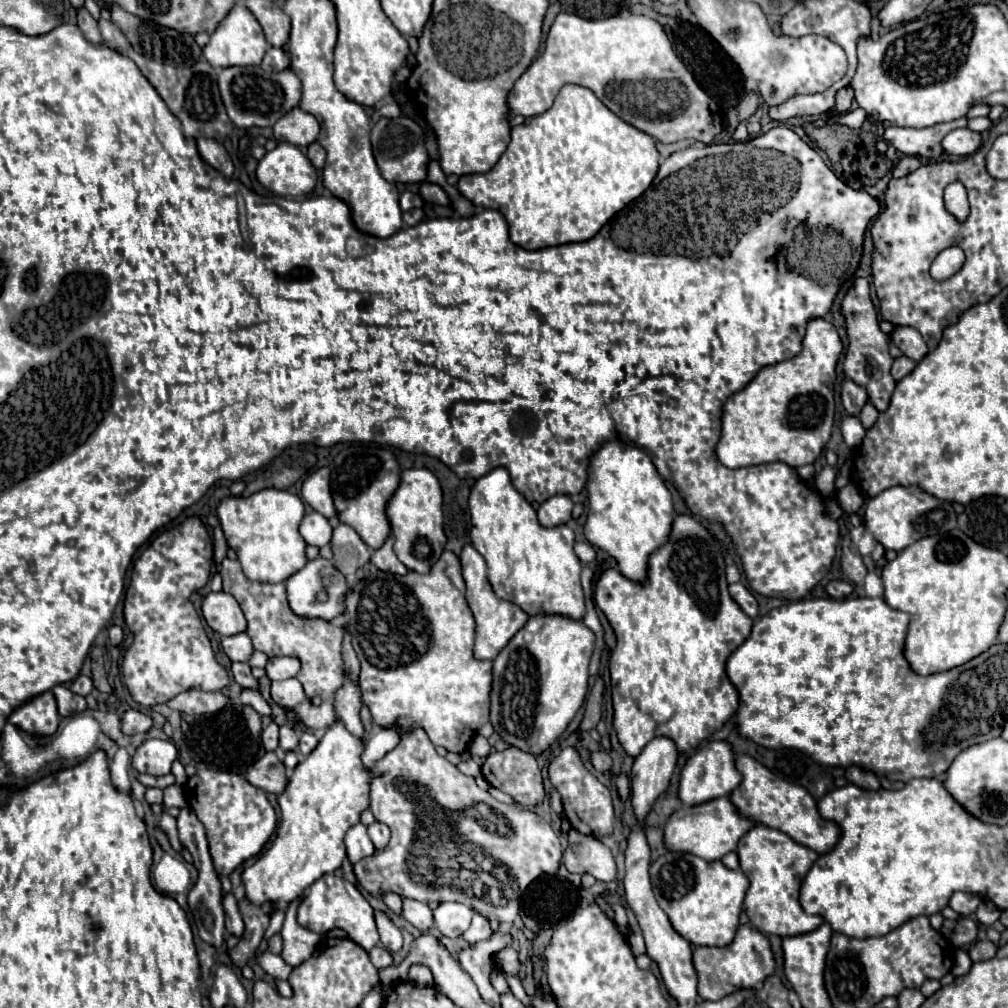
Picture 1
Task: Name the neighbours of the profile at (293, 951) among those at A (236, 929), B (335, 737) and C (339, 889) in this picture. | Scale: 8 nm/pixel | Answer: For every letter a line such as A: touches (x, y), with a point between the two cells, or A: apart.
A: apart
B: touches (291, 902)
C: touches (303, 926)

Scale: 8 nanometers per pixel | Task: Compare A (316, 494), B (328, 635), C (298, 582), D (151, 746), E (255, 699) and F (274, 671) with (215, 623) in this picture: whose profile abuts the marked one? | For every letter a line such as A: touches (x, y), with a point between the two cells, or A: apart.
A: apart
B: touches (239, 606)
C: apart
D: apart
E: apart
F: apart

